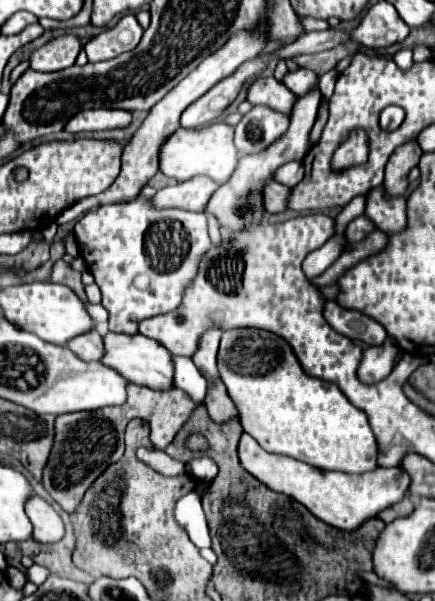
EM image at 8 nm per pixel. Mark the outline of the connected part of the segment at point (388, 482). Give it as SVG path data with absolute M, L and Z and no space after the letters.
M245 432L241 434L237 452L239 452L239 460L243 468L251 472L267 488L301 502L319 520L347 532L357 530L361 524L375 518L381 510L401 502L409 494L409 486L411 486L411 476L399 466L379 468L363 476L351 476L343 472L325 472L289 456L269 454Z

